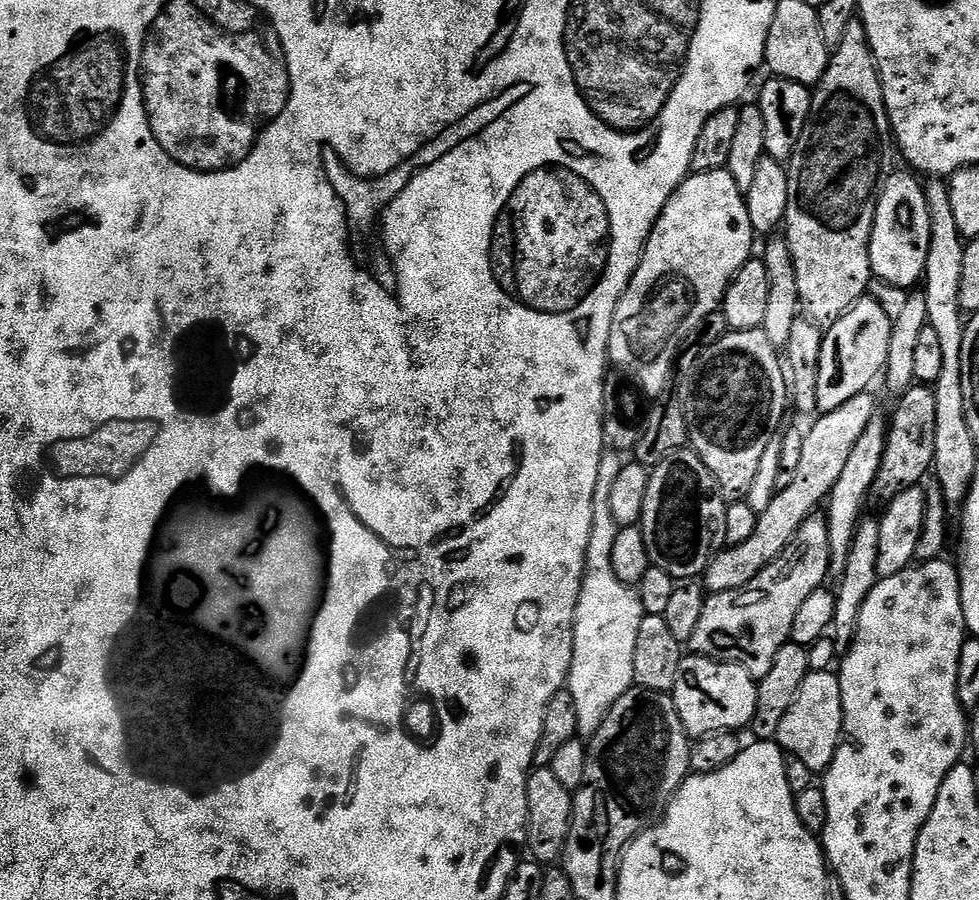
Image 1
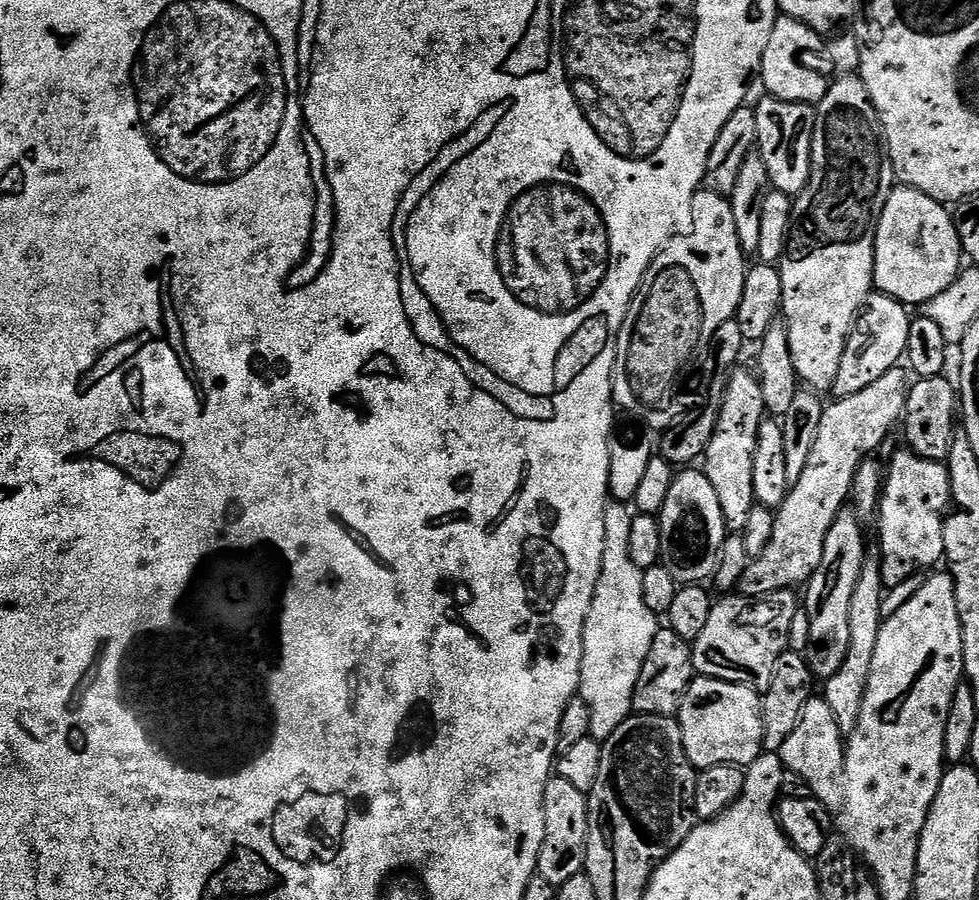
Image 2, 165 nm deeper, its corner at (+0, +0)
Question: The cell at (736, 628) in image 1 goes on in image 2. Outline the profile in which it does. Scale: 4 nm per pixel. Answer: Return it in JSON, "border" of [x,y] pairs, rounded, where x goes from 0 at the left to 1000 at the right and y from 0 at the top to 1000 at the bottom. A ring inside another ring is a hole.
{"border":[[[800,653],[794,658],[788,658],[781,662],[757,662],[744,660],[732,666],[725,678],[725,688],[721,690],[721,697],[717,704],[713,704],[711,711],[706,712],[707,740],[716,751],[728,751],[731,756],[741,756],[751,760],[761,760],[763,764],[783,767],[791,749],[791,736],[805,720],[805,701],[807,690],[815,674],[815,662],[812,657]]]}

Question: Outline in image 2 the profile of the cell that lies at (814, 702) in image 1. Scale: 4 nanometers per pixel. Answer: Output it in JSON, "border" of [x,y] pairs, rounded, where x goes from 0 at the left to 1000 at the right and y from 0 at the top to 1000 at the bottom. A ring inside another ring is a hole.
{"border":[[[827,776],[823,784],[819,784],[819,793],[807,811],[803,824],[799,824],[796,833],[797,846],[802,854],[821,866],[826,881],[843,899],[857,899],[862,882],[862,832],[864,830],[863,814],[858,812],[848,784],[840,776]]]}

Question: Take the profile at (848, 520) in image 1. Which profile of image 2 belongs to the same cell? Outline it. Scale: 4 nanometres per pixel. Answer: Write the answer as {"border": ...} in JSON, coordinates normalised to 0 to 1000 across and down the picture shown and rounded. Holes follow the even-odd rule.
{"border":[[[859,567],[855,574],[850,578],[850,583],[846,586],[844,602],[840,607],[840,624],[836,624],[836,633],[825,643],[823,657],[819,662],[819,673],[827,687],[827,709],[825,720],[820,724],[821,734],[827,740],[830,752],[835,757],[847,756],[856,740],[863,734],[864,722],[868,716],[868,664],[872,664],[872,651],[876,651],[876,638],[883,628],[883,606],[882,588],[878,578],[875,577],[873,568]]]}

